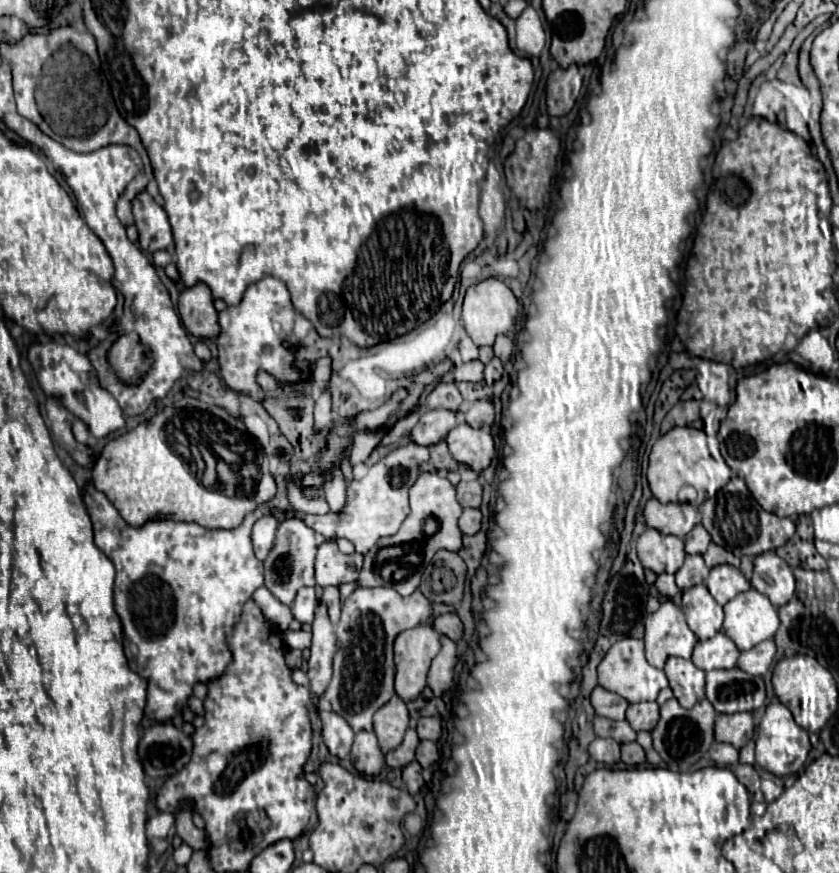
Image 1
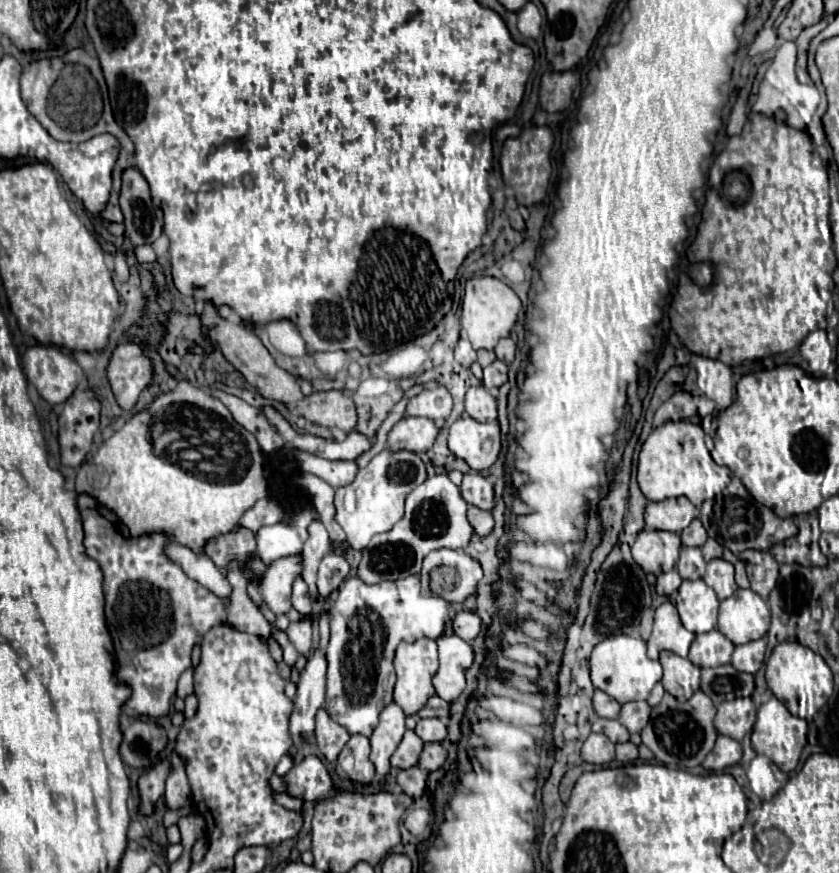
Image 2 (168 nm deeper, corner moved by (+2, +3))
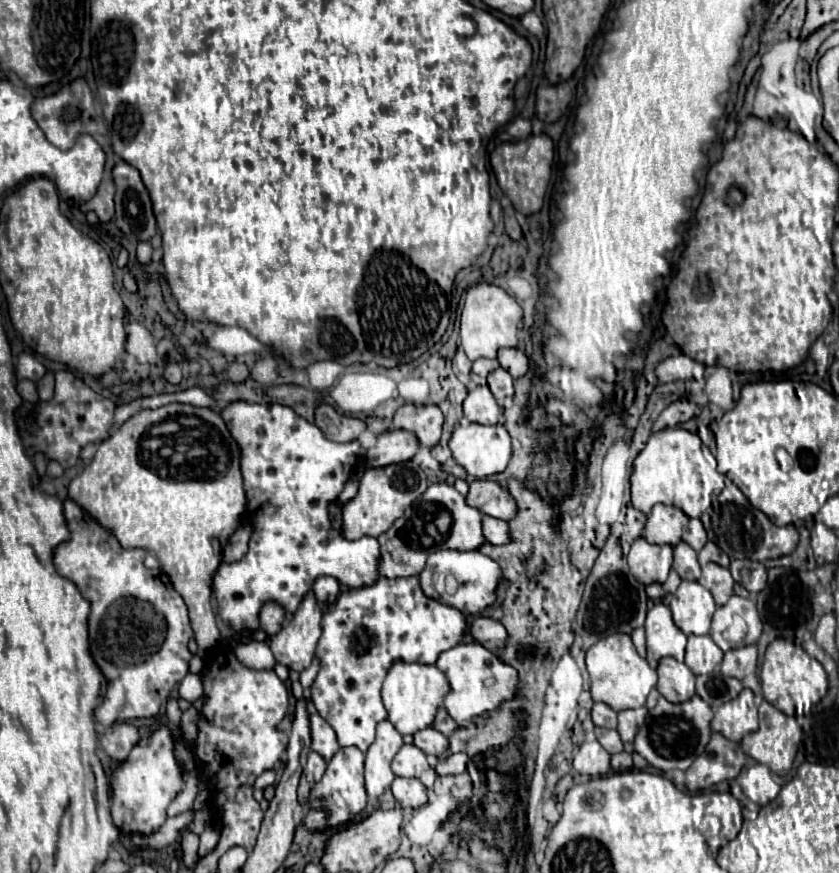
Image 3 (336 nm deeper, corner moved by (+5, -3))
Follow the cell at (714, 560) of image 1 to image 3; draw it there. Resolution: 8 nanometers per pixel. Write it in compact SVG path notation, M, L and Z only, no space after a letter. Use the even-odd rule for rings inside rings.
M707 542L705 548L699 552L699 564L705 566L707 562L719 562L719 554L721 554L721 550L717 548L717 544Z

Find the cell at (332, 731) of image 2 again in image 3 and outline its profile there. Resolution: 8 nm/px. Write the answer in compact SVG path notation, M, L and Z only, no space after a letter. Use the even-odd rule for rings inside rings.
M315 710L309 712L309 722L311 722L311 750L319 752L329 762L339 750L335 732Z

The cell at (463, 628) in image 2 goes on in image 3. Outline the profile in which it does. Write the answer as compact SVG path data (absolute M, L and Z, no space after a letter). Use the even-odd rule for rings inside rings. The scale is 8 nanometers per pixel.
M477 616L473 618L471 622L471 634L473 638L483 644L485 648L489 650L503 650L505 648L505 642L509 638L505 626L499 622L499 620L493 620L493 618L485 618L485 616Z

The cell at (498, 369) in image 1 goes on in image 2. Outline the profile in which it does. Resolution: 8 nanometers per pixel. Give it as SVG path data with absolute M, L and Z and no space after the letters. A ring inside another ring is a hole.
M494 360L490 366L486 366L484 368L484 386L486 388L492 388L492 386L502 386L506 380L508 380L508 368L506 368L506 364L504 362L500 362L500 360Z

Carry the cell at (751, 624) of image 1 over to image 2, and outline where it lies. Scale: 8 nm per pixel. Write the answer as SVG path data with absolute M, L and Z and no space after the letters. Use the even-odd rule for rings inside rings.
M738 588L730 598L720 602L718 630L736 646L764 638L770 628L768 602L756 592Z

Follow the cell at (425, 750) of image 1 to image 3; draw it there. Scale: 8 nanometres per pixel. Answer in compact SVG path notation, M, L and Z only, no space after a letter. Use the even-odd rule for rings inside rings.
M465 753L451 754L443 760L439 760L435 764L435 772L439 776L447 776L447 774L463 774L467 770L470 759Z

